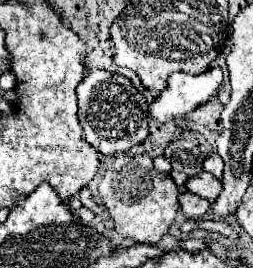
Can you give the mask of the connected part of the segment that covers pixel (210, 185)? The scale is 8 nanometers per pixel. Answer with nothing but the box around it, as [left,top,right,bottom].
[185,171,223,203]

